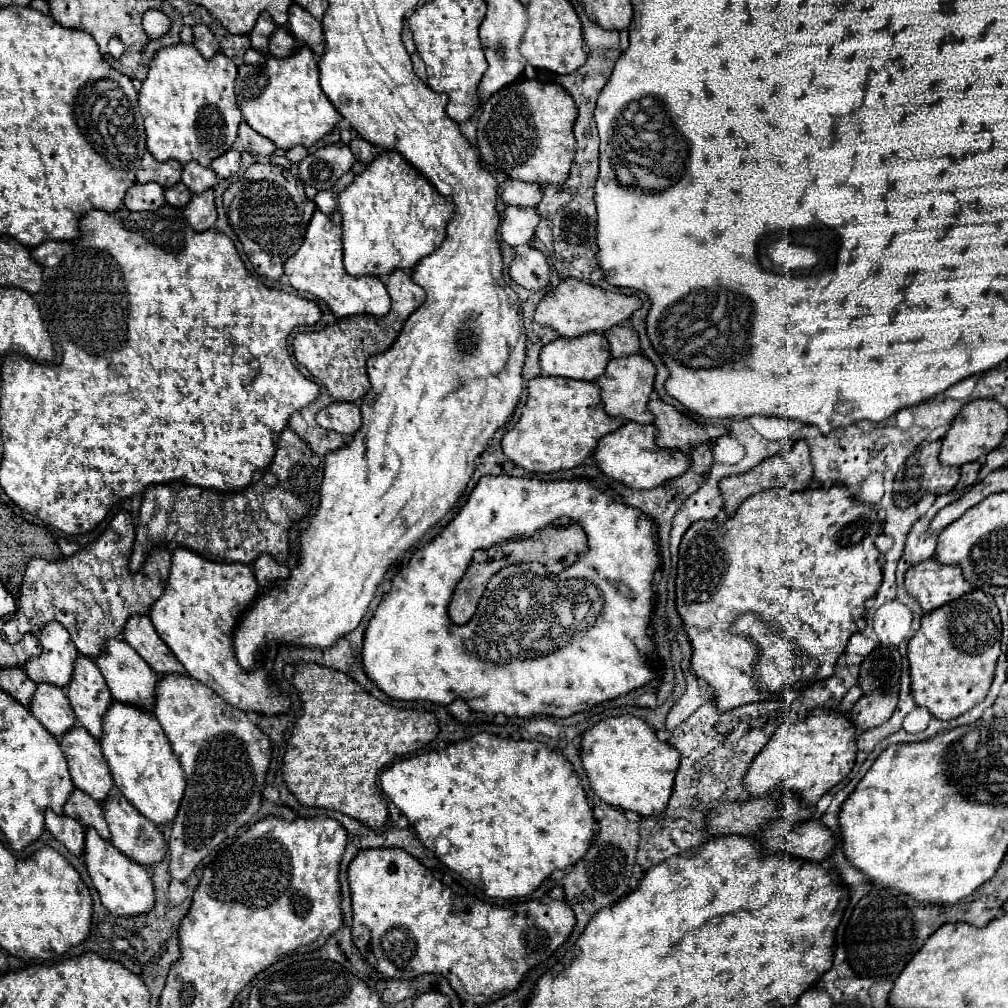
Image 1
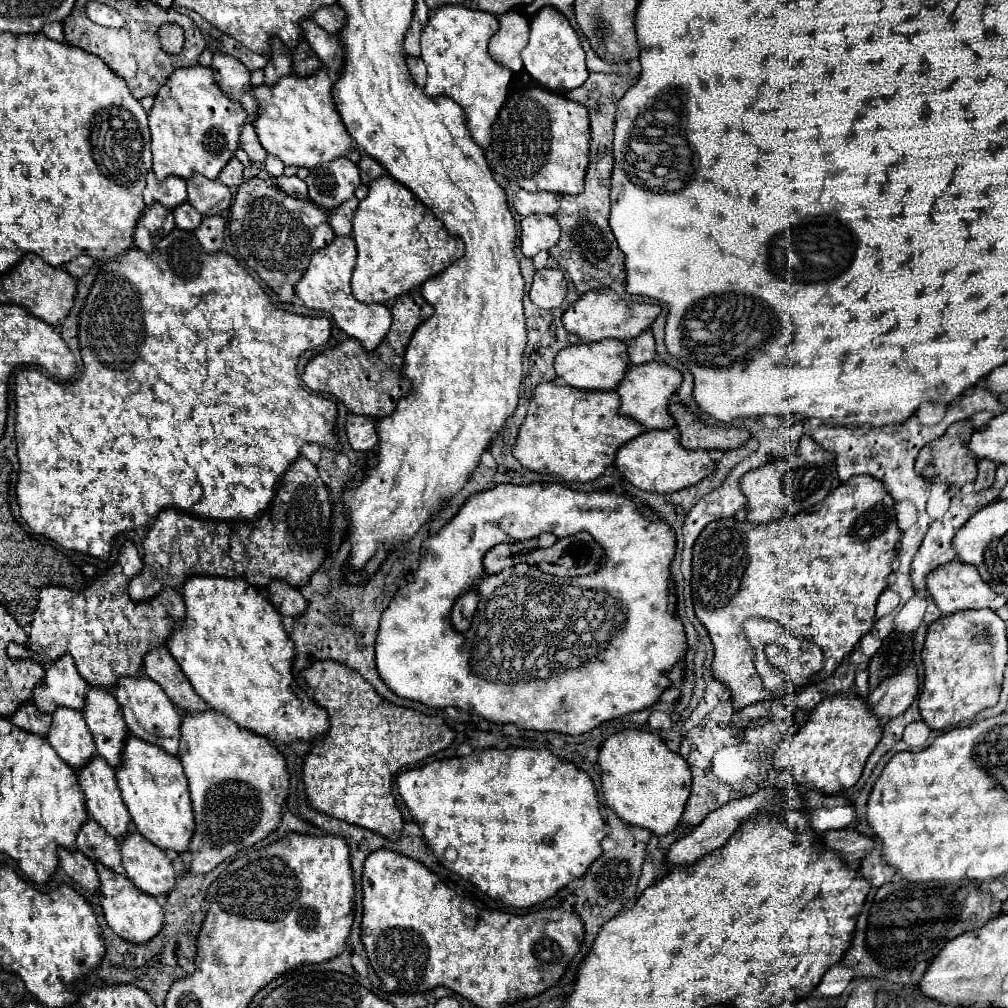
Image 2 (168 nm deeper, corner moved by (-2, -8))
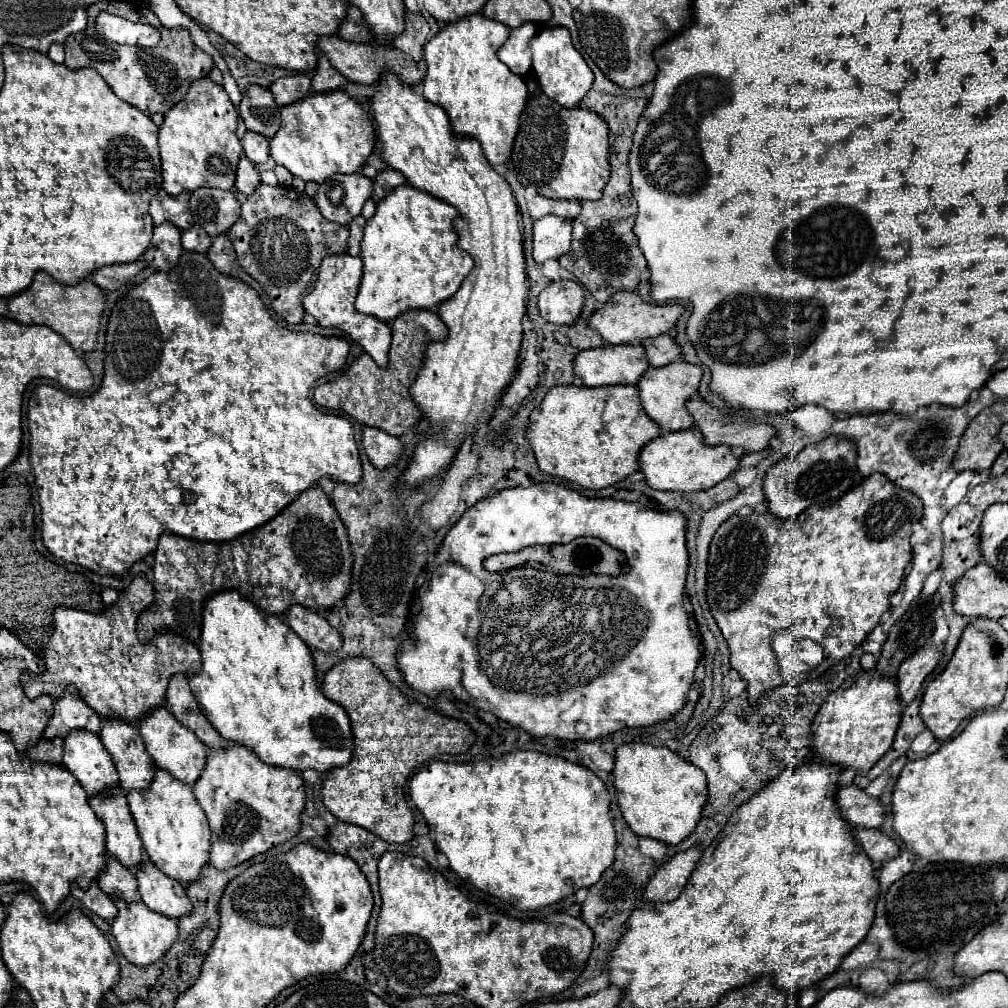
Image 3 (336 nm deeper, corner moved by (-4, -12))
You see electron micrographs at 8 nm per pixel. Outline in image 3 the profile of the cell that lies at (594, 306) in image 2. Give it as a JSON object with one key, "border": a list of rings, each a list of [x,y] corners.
{"border":[[[616,292],[608,302],[588,318],[588,328],[596,330],[606,344],[630,344],[634,340],[656,338],[674,328],[678,316],[684,312],[680,304],[646,304],[634,292]]]}

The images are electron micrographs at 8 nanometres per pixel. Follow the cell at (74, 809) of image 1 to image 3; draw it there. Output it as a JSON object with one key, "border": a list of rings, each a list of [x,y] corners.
{"border":[[[106,856],[106,868],[100,872],[96,882],[102,888],[102,892],[110,896],[118,896],[126,902],[140,900],[134,874],[126,866],[122,866],[114,856]]]}

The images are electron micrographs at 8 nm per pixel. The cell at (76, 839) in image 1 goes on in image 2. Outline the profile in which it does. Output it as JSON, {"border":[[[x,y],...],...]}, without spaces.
{"border":[[[60,848],[58,856],[60,856],[60,866],[64,868],[64,872],[66,872],[74,882],[78,882],[86,892],[98,894],[100,880],[98,880],[96,868],[94,868],[94,864],[92,864],[80,850],[72,850],[72,852],[70,852],[70,850]]]}

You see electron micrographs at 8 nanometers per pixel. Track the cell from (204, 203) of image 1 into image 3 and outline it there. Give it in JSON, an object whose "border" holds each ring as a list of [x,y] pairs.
{"border":[[[218,234],[216,238],[212,238],[212,246],[210,246],[206,256],[224,274],[230,274],[232,262],[236,260],[236,252],[232,250],[232,242],[230,242],[230,238],[226,234]]]}

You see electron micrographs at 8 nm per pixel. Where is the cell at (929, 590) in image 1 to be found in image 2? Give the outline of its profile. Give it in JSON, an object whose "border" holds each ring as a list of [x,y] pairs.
{"border":[[[954,560],[946,566],[936,568],[930,576],[928,576],[928,592],[934,598],[936,606],[940,608],[940,612],[946,614],[954,614],[960,610],[968,610],[968,608],[990,608],[990,610],[998,610],[1006,604],[1006,596],[1000,596],[996,592],[992,592],[992,588],[988,584],[984,584],[982,576],[976,572],[976,568],[972,568],[972,564],[964,564],[960,560]]]}

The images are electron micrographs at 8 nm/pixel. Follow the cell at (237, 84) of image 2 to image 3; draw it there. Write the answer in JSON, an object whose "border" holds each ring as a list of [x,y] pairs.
{"border":[[[250,84],[242,94],[242,102],[238,106],[240,118],[244,120],[248,130],[260,132],[262,136],[270,138],[278,130],[278,104],[270,96],[270,90]]]}

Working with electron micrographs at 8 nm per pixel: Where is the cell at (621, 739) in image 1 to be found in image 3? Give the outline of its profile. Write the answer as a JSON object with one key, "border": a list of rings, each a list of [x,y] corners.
{"border":[[[626,742],[616,748],[612,776],[620,812],[634,834],[674,846],[698,824],[708,796],[706,776],[698,766],[682,760],[676,752],[654,744]]]}

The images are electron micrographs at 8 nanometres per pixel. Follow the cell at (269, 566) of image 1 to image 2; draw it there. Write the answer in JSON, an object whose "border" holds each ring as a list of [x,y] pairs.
{"border":[[[272,580],[268,586],[268,596],[270,596],[270,602],[276,606],[276,610],[282,616],[298,618],[306,612],[306,606],[308,606],[306,598],[300,594],[298,588],[292,588],[286,582]]]}

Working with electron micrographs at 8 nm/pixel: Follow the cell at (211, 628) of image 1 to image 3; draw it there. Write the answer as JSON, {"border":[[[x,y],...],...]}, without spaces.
{"border":[[[224,590],[212,594],[202,608],[200,632],[202,670],[188,676],[188,684],[206,718],[214,724],[222,738],[250,746],[262,762],[304,770],[314,768],[328,772],[352,758],[352,732],[350,720],[342,706],[328,700],[314,676],[314,660],[310,648],[296,636],[296,632],[274,614],[260,610],[246,600],[238,590]]]}

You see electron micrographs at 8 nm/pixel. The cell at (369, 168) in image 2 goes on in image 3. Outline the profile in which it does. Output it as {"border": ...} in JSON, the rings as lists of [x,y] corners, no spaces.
{"border":[[[384,168],[382,172],[378,172],[378,176],[374,178],[374,192],[372,192],[372,200],[378,202],[382,200],[392,188],[400,186],[400,184],[406,184],[404,176],[392,168]]]}

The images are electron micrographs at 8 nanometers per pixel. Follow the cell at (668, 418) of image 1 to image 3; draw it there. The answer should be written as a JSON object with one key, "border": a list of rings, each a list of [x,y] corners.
{"border":[[[700,398],[690,400],[686,404],[686,410],[692,414],[694,428],[702,432],[704,444],[708,446],[726,444],[730,448],[742,448],[746,452],[760,452],[774,436],[774,428],[770,424],[724,416]]]}

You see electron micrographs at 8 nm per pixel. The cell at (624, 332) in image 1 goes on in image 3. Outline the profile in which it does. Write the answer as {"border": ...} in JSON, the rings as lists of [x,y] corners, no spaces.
{"border":[[[662,334],[654,340],[652,338],[646,340],[644,348],[646,348],[646,358],[650,366],[664,366],[680,358],[680,348],[676,346],[674,338],[668,334]]]}

